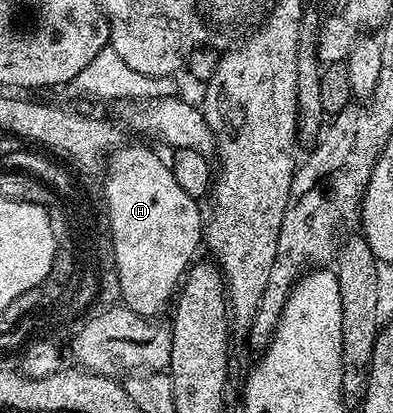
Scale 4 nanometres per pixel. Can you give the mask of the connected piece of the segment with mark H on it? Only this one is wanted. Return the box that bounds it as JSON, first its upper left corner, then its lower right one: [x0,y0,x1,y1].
[105,145,206,317]

